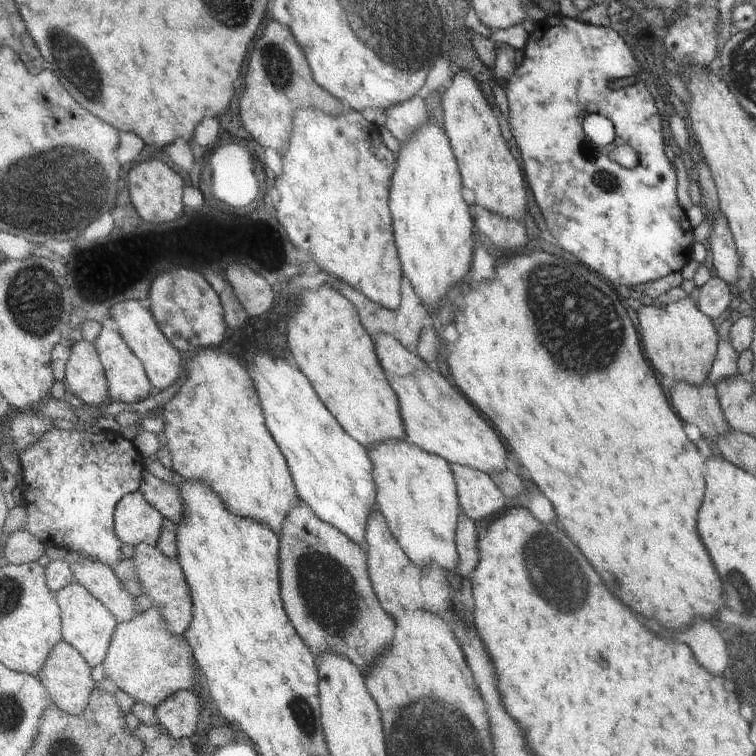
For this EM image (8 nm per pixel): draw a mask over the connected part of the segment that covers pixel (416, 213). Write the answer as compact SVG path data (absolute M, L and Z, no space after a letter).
M434 120L425 122L425 125L411 138L401 144L400 153L398 154L398 176L394 176L394 196L390 196L390 200L394 200L394 204L390 204L390 208L394 208L394 236L398 236L398 250L402 252L402 269L406 270L406 276L410 278L410 284L413 286L414 292L419 296L420 300L430 307L438 307L440 302L447 300L450 288L454 288L456 284L462 286L470 268L472 268L472 260L474 256L474 222L470 216L470 206L464 202L462 198L462 182L460 182L460 171L457 160L455 159L449 136Z

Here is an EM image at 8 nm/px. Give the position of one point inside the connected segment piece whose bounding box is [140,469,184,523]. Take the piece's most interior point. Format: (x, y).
(165, 497)

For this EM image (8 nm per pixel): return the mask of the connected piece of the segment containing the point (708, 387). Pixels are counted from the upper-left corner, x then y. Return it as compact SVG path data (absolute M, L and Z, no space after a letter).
M681 381L671 392L674 408L677 408L678 416L682 417L688 424L698 426L698 430L704 438L710 438L716 442L718 437L722 437L731 432L732 428L723 416L720 405L720 397L717 395L717 389L710 382L706 382L702 387L688 385Z

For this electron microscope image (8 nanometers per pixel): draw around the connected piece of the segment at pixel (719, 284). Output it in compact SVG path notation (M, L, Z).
M712 277L699 288L697 307L707 317L720 321L723 313L730 306L733 294L730 293L728 285L720 280L720 277Z

